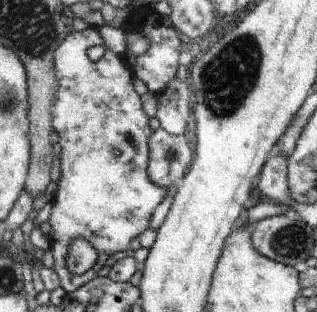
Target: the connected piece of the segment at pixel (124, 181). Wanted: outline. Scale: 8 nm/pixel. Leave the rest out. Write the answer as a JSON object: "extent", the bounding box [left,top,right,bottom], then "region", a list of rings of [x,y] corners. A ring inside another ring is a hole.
{"extent":[48,27,167,293],"region":[[[88,27],[79,32],[72,30],[54,52],[58,89],[52,110],[52,127],[54,134],[60,138],[62,151],[61,176],[48,218],[51,225],[48,243],[53,252],[54,269],[59,275],[60,286],[67,293],[79,290],[79,287],[97,278],[100,268],[110,262],[111,254],[127,250],[132,238],[150,228],[151,215],[167,195],[167,188],[156,186],[147,177],[148,140],[152,130],[143,111],[141,97],[133,87],[135,76],[131,67],[125,66],[124,56],[109,49],[105,49],[103,56],[95,62],[87,57],[89,48],[103,44],[98,27]],[[77,237],[86,238],[98,252],[98,261],[93,270],[82,275],[74,275],[66,270],[65,257],[71,239]]]}

